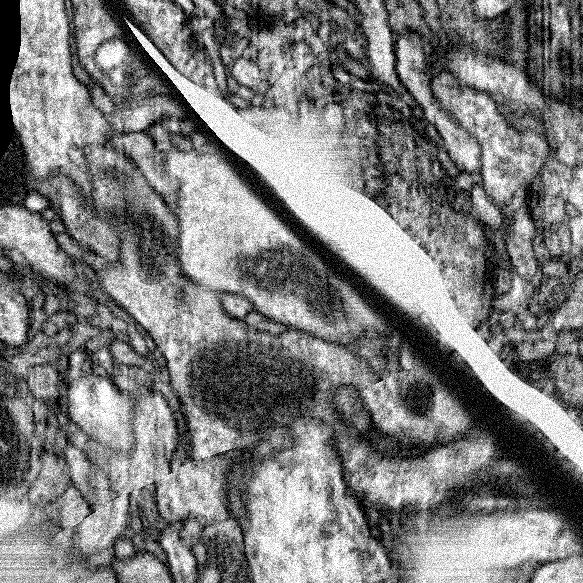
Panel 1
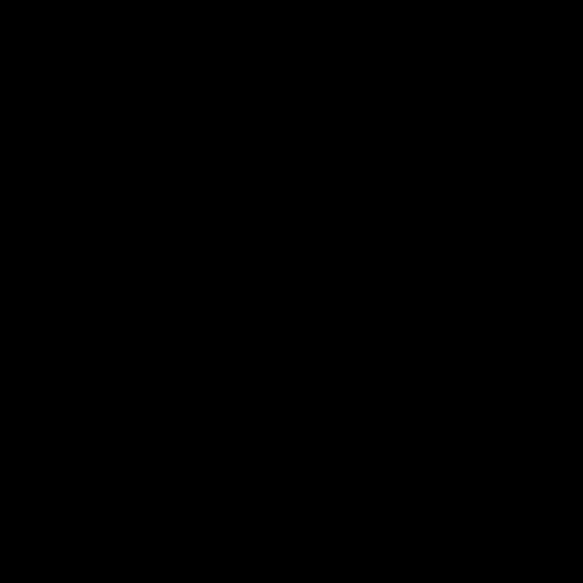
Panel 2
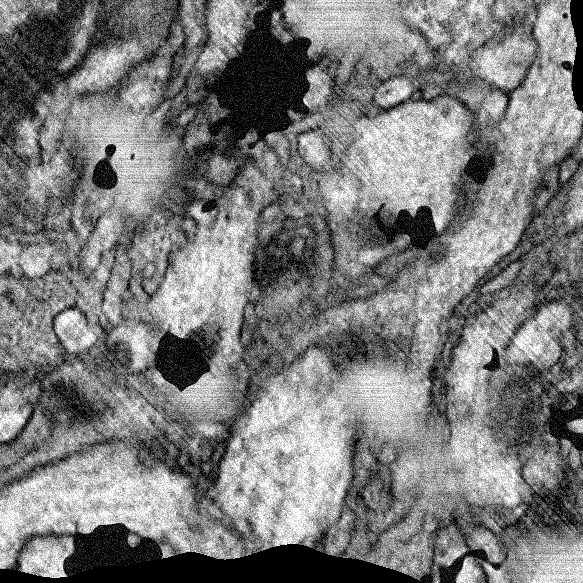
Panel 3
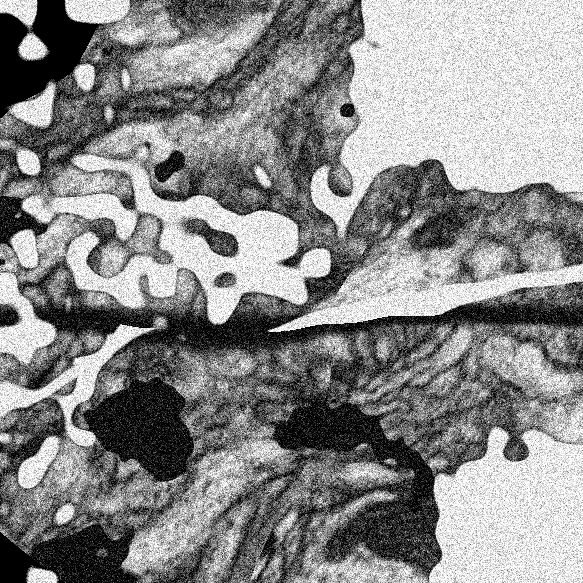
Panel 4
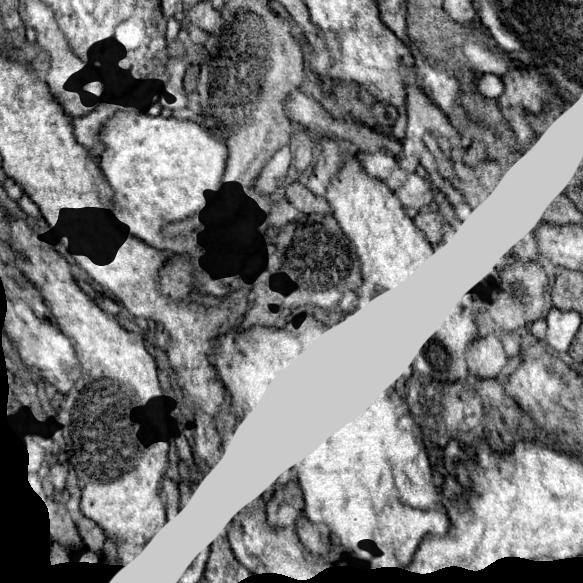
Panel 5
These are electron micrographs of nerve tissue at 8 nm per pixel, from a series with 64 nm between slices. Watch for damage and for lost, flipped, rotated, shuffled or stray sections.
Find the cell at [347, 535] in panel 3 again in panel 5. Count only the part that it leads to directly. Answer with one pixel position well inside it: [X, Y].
[315, 538]

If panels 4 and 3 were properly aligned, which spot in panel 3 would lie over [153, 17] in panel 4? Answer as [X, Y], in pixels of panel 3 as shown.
[544, 342]

